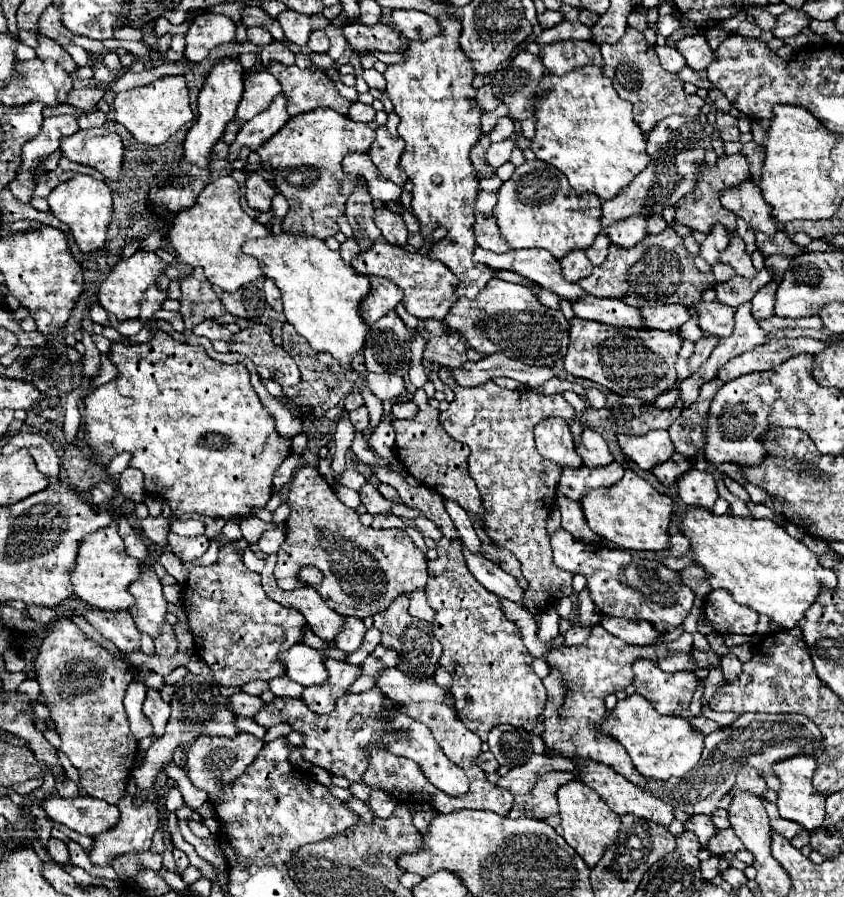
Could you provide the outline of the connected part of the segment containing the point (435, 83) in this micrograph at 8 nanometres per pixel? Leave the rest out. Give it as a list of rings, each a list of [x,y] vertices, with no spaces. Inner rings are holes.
[[[452,15],[436,17],[440,35],[428,41],[410,41],[404,61],[388,65],[384,71],[386,91],[400,115],[398,133],[406,141],[400,157],[400,169],[414,183],[412,209],[422,225],[422,235],[430,241],[432,231],[446,227],[448,235],[438,243],[430,243],[428,257],[442,261],[458,279],[458,297],[476,297],[494,271],[482,263],[474,263],[474,201],[478,195],[478,179],[468,159],[470,149],[482,135],[480,115],[472,87],[472,67],[458,45],[460,21]]]

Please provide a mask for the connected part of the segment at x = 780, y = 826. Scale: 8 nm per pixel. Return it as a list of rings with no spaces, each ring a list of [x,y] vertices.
[[[766,803],[766,811],[768,811],[770,825],[774,827],[774,831],[780,833],[780,835],[784,835],[786,839],[792,839],[794,835],[798,835],[800,831],[804,831],[802,825],[798,825],[798,823],[790,823],[790,821],[782,819],[782,817],[778,815],[778,811],[776,811],[776,807],[774,807],[772,803]]]

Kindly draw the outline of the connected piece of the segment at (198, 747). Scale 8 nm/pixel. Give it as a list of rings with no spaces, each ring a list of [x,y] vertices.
[[[242,731],[242,735],[236,735],[234,739],[218,739],[218,737],[198,737],[188,753],[186,753],[186,769],[188,769],[188,779],[198,787],[204,789],[208,795],[216,795],[222,791],[222,785],[230,785],[240,777],[246,767],[256,759],[260,753],[264,741],[256,739],[254,735]]]

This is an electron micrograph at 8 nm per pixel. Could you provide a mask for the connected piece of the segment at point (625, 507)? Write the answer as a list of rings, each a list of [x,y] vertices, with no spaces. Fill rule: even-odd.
[[[632,467],[626,469],[622,481],[604,487],[590,489],[580,499],[588,527],[606,541],[612,541],[620,549],[636,551],[662,551],[668,547],[668,523],[672,513],[672,499],[658,493],[648,481],[638,477]]]

